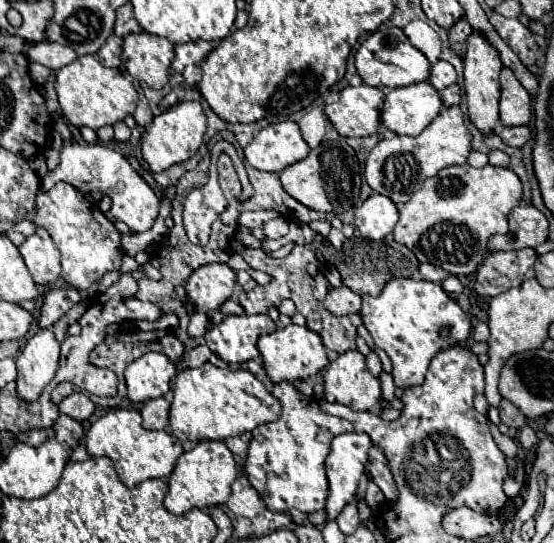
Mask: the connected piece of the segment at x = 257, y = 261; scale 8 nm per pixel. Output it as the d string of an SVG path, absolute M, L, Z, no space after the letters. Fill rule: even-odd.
M295 245L295 249L285 257L285 259L275 259L265 251L259 249L251 249L247 247L243 253L243 259L257 271L265 271L269 273L273 279L269 285L265 287L255 287L249 293L239 293L239 303L243 305L245 313L269 313L271 307L279 307L283 299L291 299L297 307L297 311L307 319L307 327L311 331L315 331L321 339L323 345L331 351L337 353L345 353L349 349L357 349L355 345L355 337L357 337L357 327L363 323L361 317L357 313L353 315L333 315L325 309L323 301L329 293L329 281L325 275L325 265L317 259L317 255L303 247L303 245Z

